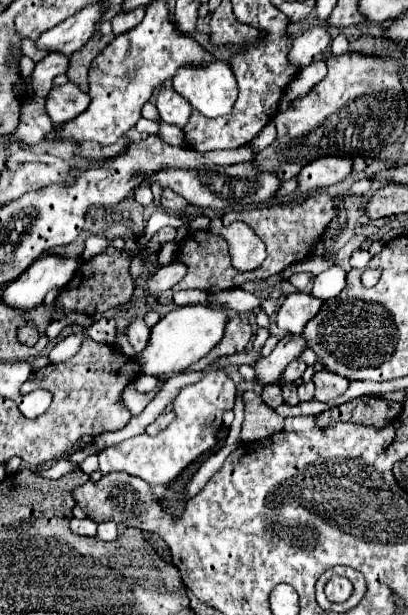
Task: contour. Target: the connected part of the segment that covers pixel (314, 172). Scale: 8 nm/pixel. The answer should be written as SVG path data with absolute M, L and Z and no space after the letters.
M321 157L321 161L313 161L313 165L305 165L305 169L301 169L297 175L297 191L309 195L315 189L325 189L343 181L349 173L351 161L345 161L343 157Z

